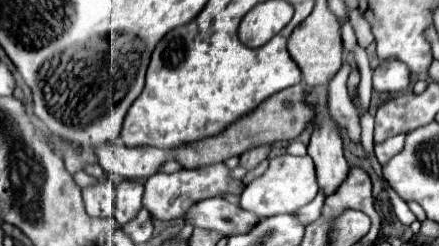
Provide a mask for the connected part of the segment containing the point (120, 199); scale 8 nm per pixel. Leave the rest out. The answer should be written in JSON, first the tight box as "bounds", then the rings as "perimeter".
{"bounds":[115,181,143,225],"perimeter":[[[121,181],[117,185],[117,195],[115,195],[115,219],[125,225],[127,221],[131,221],[143,207],[143,183],[139,181]]]}

